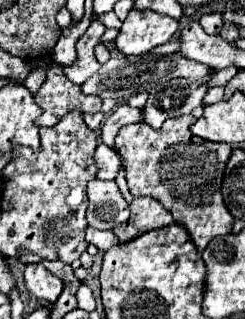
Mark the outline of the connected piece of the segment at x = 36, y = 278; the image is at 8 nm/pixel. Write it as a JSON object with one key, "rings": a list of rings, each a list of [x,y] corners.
{"rings":[[[35,263],[35,265],[25,265],[25,287],[27,291],[37,297],[37,299],[45,299],[49,303],[55,303],[57,297],[63,291],[63,283],[59,277],[55,277],[53,273],[49,273],[43,263]]]}

